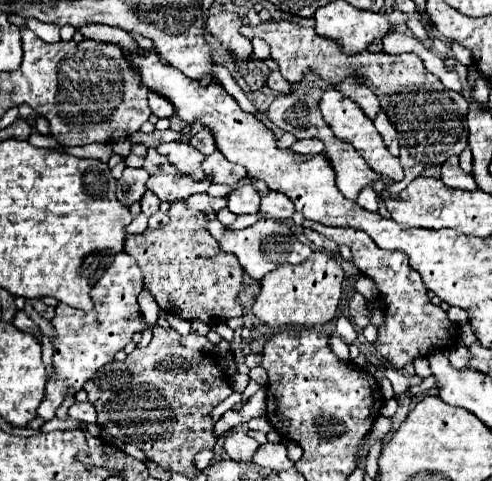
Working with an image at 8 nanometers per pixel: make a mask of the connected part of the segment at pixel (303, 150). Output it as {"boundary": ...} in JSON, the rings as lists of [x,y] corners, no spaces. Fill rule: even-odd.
{"boundary":[[[299,139],[291,151],[301,153],[301,155],[315,155],[315,153],[323,153],[323,141],[321,139]]]}

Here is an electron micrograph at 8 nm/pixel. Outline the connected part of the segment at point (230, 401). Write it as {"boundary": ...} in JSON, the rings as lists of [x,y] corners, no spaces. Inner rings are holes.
{"boundary":[[[233,392],[227,399],[224,399],[215,409],[213,409],[213,421],[215,423],[220,419],[221,415],[228,411],[229,409],[234,409],[234,407],[242,402],[242,394],[239,392]]]}

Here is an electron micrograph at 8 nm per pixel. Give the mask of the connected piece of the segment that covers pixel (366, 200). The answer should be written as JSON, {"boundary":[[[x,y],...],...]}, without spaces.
{"boundary":[[[365,185],[365,187],[363,187],[363,191],[359,191],[357,203],[359,203],[363,209],[377,211],[377,201],[379,201],[379,195],[373,191],[373,187],[371,187],[371,185]]]}

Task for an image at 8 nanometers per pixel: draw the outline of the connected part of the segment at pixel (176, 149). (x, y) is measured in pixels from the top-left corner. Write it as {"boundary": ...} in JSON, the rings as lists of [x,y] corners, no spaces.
{"boundary":[[[171,141],[171,143],[161,143],[157,147],[157,153],[161,155],[167,155],[167,159],[181,171],[181,173],[187,173],[195,179],[203,179],[203,159],[205,155],[199,153],[195,147],[191,147],[189,143],[185,141]]]}

